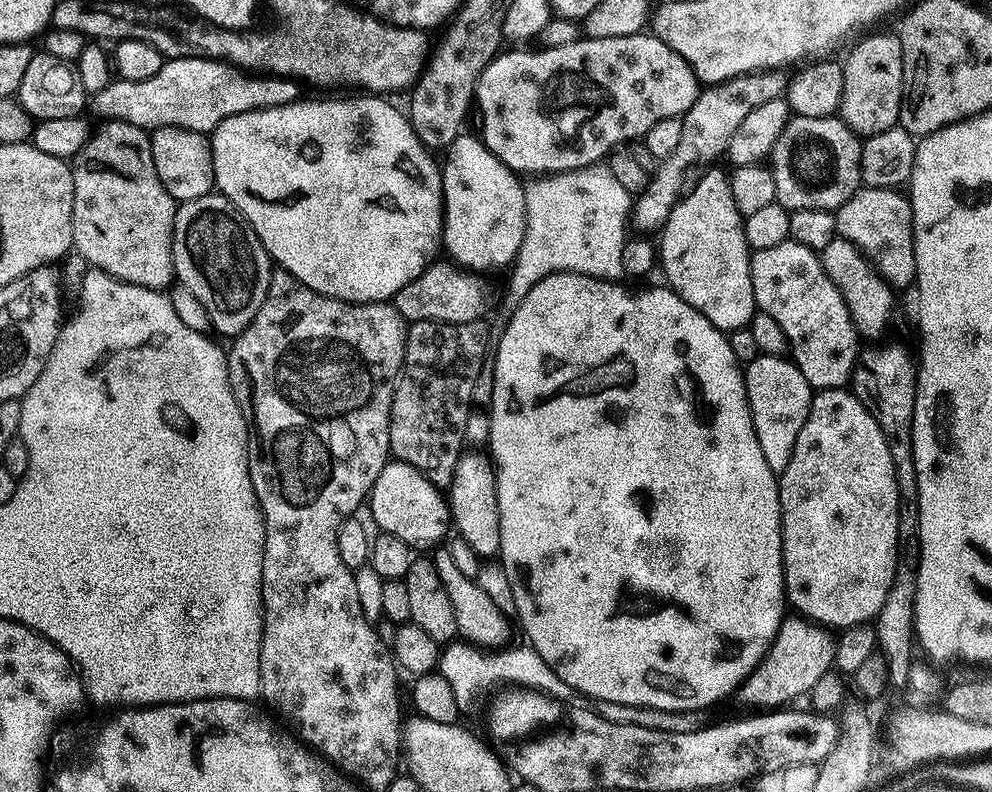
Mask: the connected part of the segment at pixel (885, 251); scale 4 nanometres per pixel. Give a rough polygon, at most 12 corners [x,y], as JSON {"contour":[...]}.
{"contour":[[894,188],[859,190],[836,209],[895,289],[917,277],[913,202]]}

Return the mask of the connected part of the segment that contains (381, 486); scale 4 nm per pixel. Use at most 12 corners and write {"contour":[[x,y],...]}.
{"contour":[[393,459],[371,490],[371,523],[417,550],[450,532],[445,493]]}

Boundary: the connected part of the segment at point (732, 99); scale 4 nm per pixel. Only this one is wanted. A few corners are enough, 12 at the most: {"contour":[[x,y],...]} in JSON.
{"contour":[[777,71],[705,87],[684,113],[682,142],[659,161],[632,220],[663,229],[688,168],[712,166],[762,102]]}

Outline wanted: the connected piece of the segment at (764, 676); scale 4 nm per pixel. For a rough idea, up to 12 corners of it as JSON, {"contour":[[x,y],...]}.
{"contour":[[785,618],[738,689],[752,710],[807,697],[833,667],[829,633]]}

